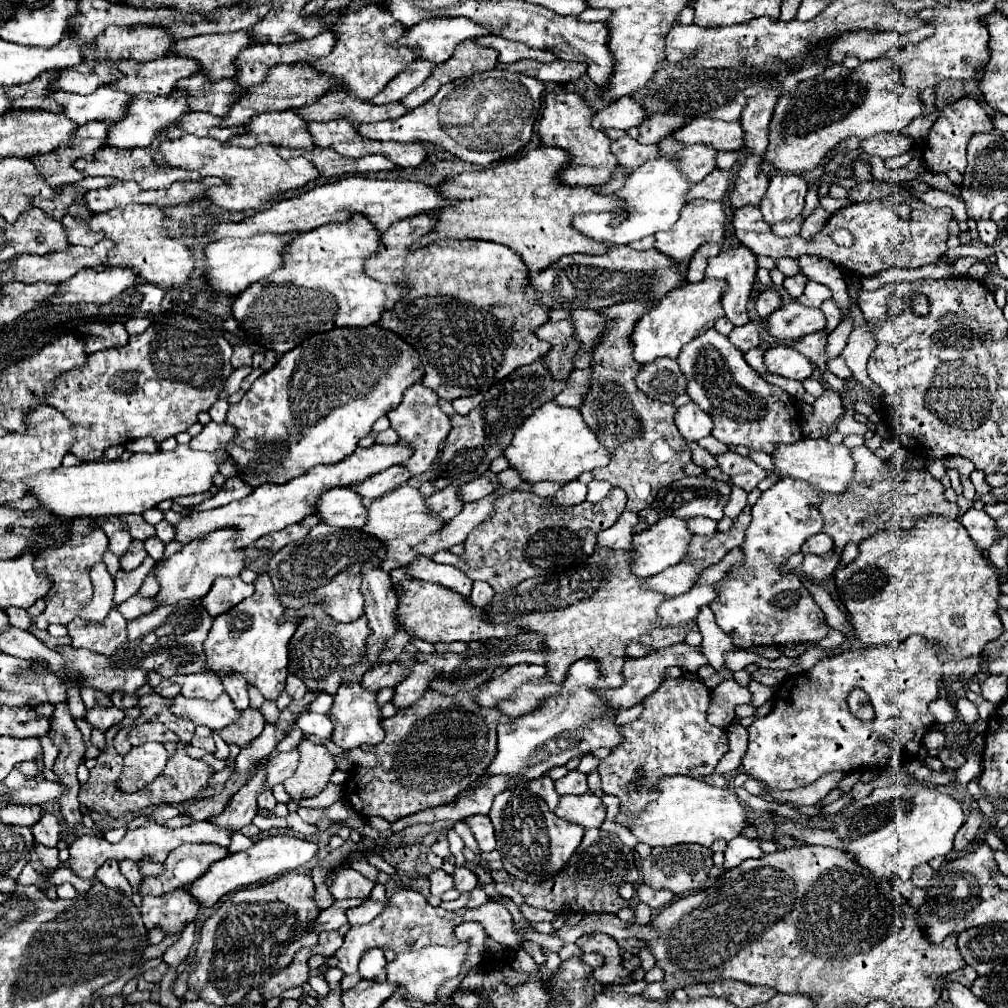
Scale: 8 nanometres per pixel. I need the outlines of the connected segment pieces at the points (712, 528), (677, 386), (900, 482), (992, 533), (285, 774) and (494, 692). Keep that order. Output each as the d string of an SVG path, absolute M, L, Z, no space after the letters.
M698 517L698 519L688 519L690 523L690 529L700 533L700 535L714 535L718 531L716 527L716 521L710 521L706 517Z
M662 357L648 363L638 371L636 385L648 399L658 399L662 403L672 403L678 395L686 393L686 377L678 367L676 359Z
M864 445L856 447L852 453L858 461L854 487L850 487L846 495L826 495L826 499L822 501L822 517L826 523L824 533L832 537L834 551L838 555L842 555L848 543L858 545L860 541L885 529L885 521L894 521L894 529L906 529L914 525L914 519L918 515L926 513L940 513L948 519L958 517L958 505L948 503L948 499L944 497L944 485L928 471L906 471L902 467L892 465L890 461L880 459L876 453L866 453L870 453L870 449L866 449Z
M968 509L960 517L960 523L966 527L966 531L974 539L974 543L978 543L978 547L982 547L982 551L986 551L998 535L996 527L994 527L994 519L990 515L986 515L986 511Z
M298 747L289 752L279 752L274 755L266 770L266 789L271 791L277 784L282 784L295 772L299 763Z
M514 665L502 677L490 679L488 687L480 693L478 703L482 703L482 707L496 707L500 701L508 701L514 691L520 689L520 685L530 679L540 679L544 677L544 673L544 665Z

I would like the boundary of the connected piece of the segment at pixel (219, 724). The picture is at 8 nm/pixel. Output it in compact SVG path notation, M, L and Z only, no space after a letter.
M224 693L216 701L206 699L186 699L178 695L172 705L174 715L190 717L196 725L206 725L210 729L224 729L232 723L236 723L242 715L242 711L236 709L234 701Z

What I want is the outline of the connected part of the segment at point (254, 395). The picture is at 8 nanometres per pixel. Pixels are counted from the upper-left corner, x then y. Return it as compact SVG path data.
M372 323L372 325L368 325L368 327L340 327L340 329L332 329L332 331L326 331L326 333L318 333L318 335L314 335L314 337L306 339L302 345L298 345L298 347L294 347L292 351L284 353L270 371L266 371L262 377L258 377L258 379L252 383L252 387L246 391L246 395L240 399L240 403L236 403L236 405L232 405L232 407L228 409L226 423L234 425L234 427L238 429L238 433L236 433L238 439L262 439L262 443L258 443L258 451L238 451L238 463L236 463L236 465L238 465L238 469L240 469L240 477L242 477L246 483L254 485L254 487L258 487L258 485L262 485L262 483L288 483L290 479L296 479L296 477L308 473L314 465L320 465L320 463L326 463L326 465L340 463L342 459L350 457L352 451L356 451L358 441L364 439L364 437L372 431L374 421L376 421L378 417L390 413L394 407L398 407L400 401L402 401L404 391L406 391L410 385L422 381L422 377L424 377L424 365L420 363L418 351L416 351L410 343L402 341L394 331L384 329L384 327L380 327L378 323Z

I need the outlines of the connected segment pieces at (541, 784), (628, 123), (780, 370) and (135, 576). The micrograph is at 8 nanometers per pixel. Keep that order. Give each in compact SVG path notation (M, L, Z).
M548 775L538 777L538 779L532 779L532 781L528 783L528 789L530 789L532 793L540 795L540 797L548 803L550 811L554 811L554 809L556 809L560 795L556 793L556 789L554 789L554 781L552 781Z
M620 97L594 117L594 127L630 129L630 127L640 127L646 117L648 117L648 111L638 101L634 101L632 97Z
M784 345L768 349L764 363L770 373L776 373L776 375L782 375L788 379L796 379L796 381L804 381L804 379L812 377L812 373L814 373L814 365L810 363L808 357L794 351L792 347L784 347Z
M146 557L144 563L142 563L138 569L134 569L134 571L130 571L130 573L126 573L126 571L120 569L120 571L116 573L114 605L120 605L122 601L130 599L130 597L134 595L134 591L138 591L138 587L142 585L142 579L146 577L146 571L150 571L152 565L154 565L154 559L152 559L152 557Z

